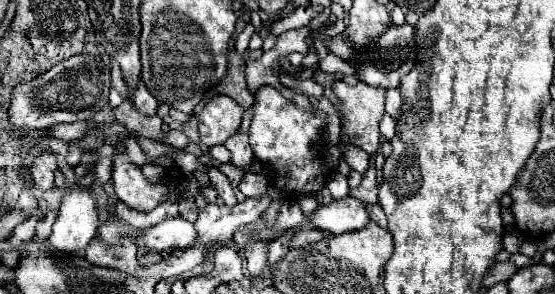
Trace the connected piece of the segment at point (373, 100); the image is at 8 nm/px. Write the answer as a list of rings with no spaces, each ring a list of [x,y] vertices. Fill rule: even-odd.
[[[336,80],[332,84],[332,92],[342,102],[342,130],[340,138],[348,140],[348,144],[354,144],[368,154],[376,154],[380,148],[380,130],[378,124],[384,116],[384,88],[368,88],[368,84],[346,84],[342,80]]]

